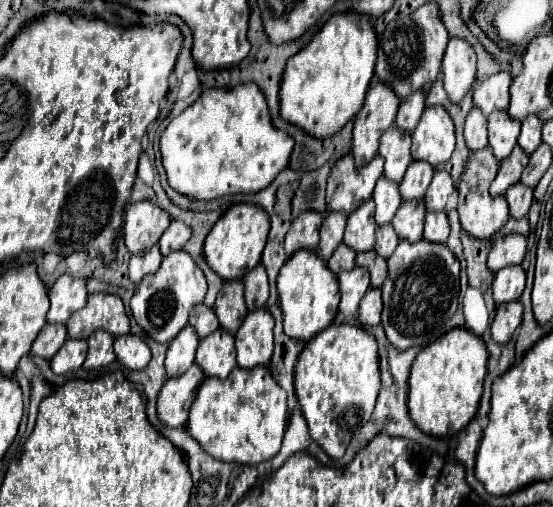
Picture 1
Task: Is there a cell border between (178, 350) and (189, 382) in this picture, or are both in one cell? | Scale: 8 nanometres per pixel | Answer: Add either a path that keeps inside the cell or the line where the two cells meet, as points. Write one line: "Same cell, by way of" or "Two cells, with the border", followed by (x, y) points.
Two cells, with the border (168, 378), (181, 376), (181, 374), (184, 374), (194, 363)

